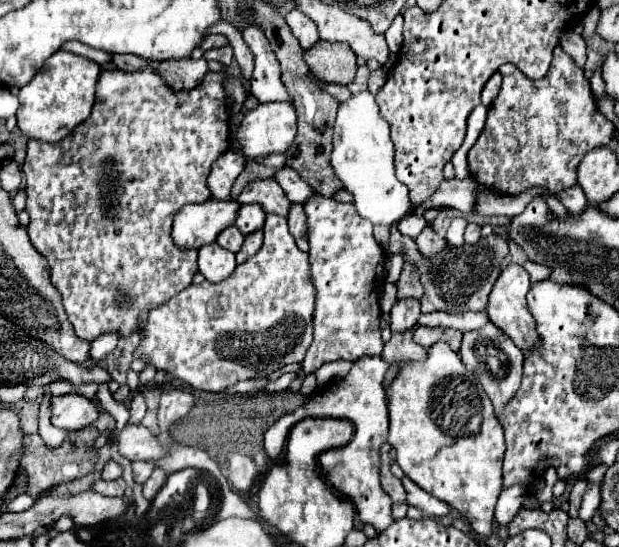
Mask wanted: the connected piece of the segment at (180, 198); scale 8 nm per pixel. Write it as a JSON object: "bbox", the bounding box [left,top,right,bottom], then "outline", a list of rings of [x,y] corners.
{"bbox":[22,66,230,342],"outline":[[[146,66],[146,70],[138,70],[138,72],[104,70],[96,84],[96,104],[86,122],[78,124],[70,136],[62,138],[62,142],[56,142],[56,144],[28,140],[26,162],[22,166],[26,174],[26,212],[30,216],[28,238],[32,246],[42,254],[42,258],[46,258],[50,282],[62,294],[64,310],[70,322],[74,324],[76,334],[82,340],[94,342],[98,336],[110,334],[110,332],[116,332],[122,338],[130,336],[132,332],[138,332],[142,310],[154,310],[162,306],[166,300],[174,298],[174,294],[190,286],[194,276],[198,274],[198,250],[178,250],[178,246],[174,246],[174,240],[170,238],[170,226],[174,222],[174,214],[178,214],[182,206],[204,202],[210,198],[210,188],[206,182],[210,174],[210,166],[230,148],[230,110],[228,110],[228,92],[224,86],[226,78],[228,74],[224,72],[208,72],[206,78],[196,88],[174,90],[166,86],[166,82],[162,80],[162,74],[156,74],[152,66]]]}

